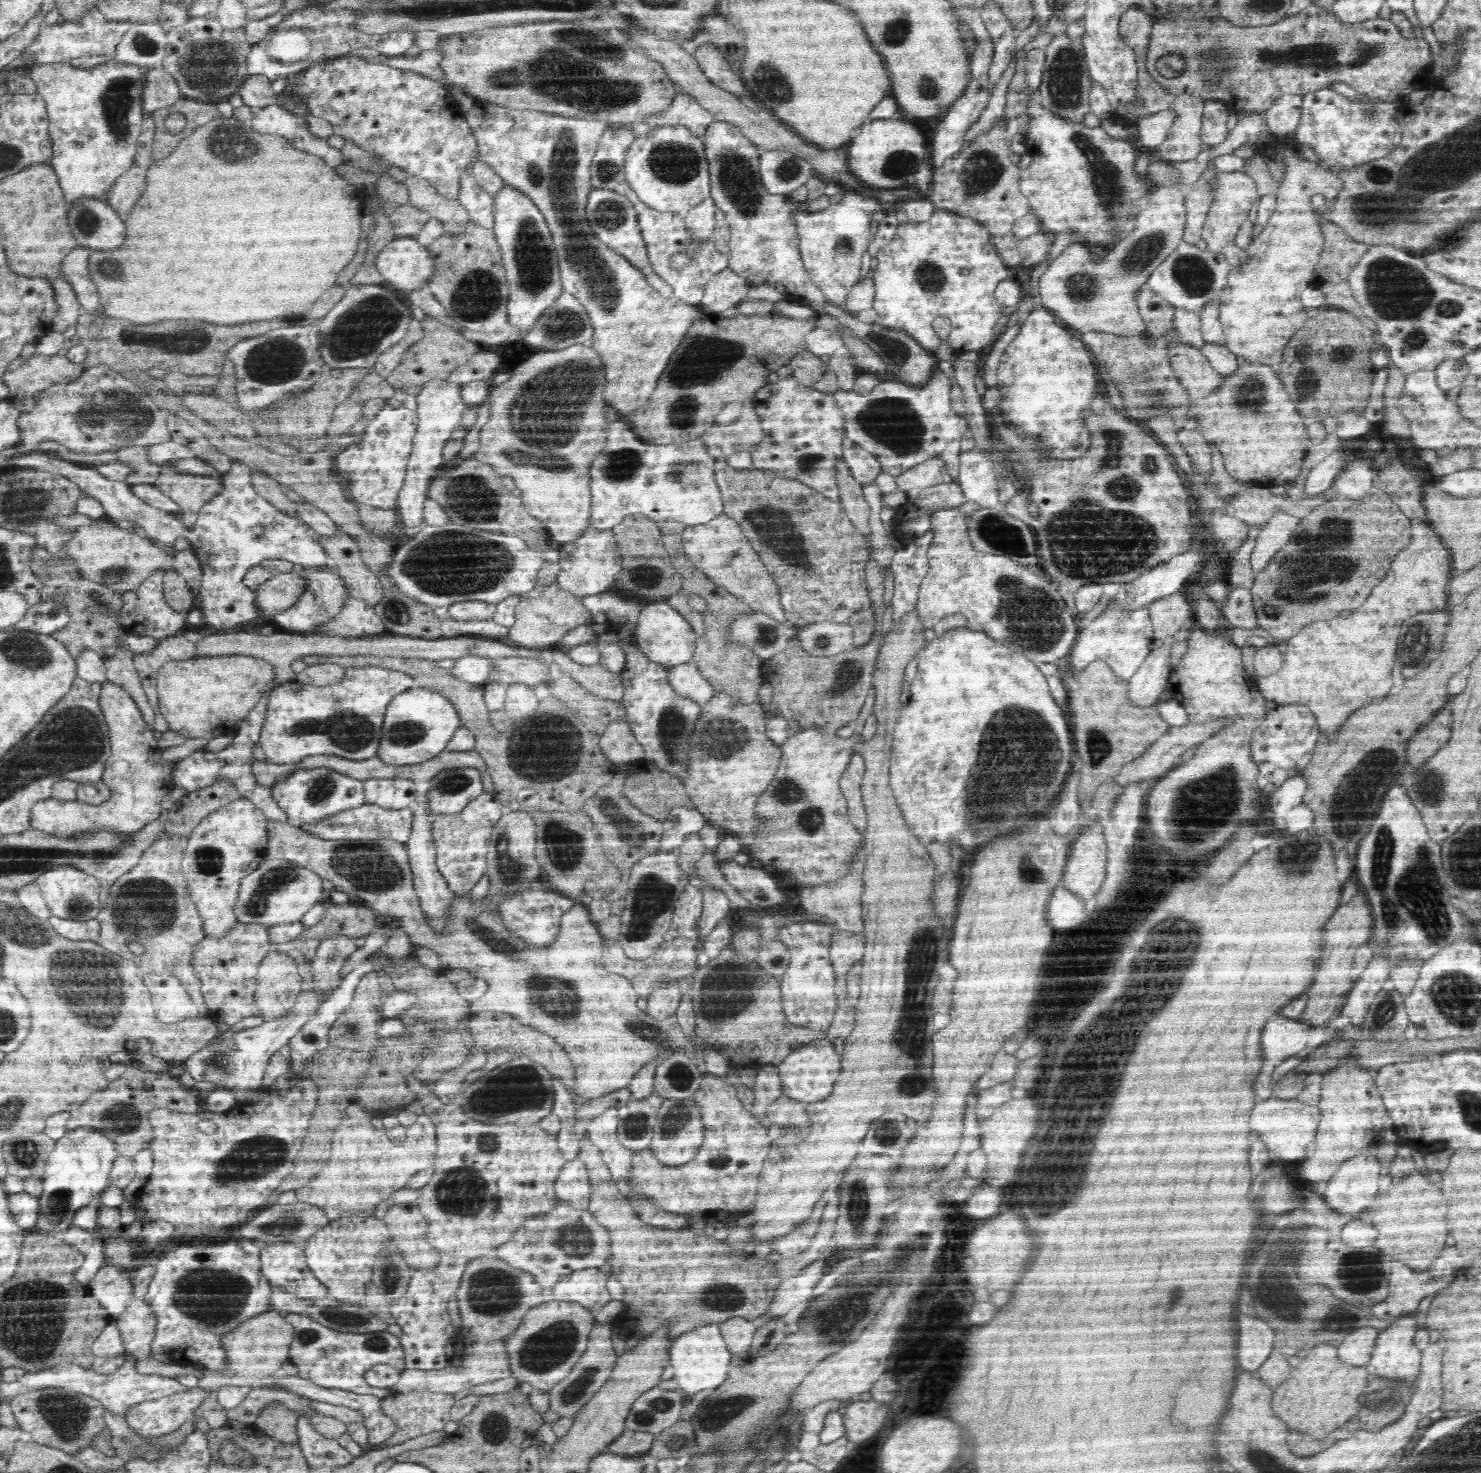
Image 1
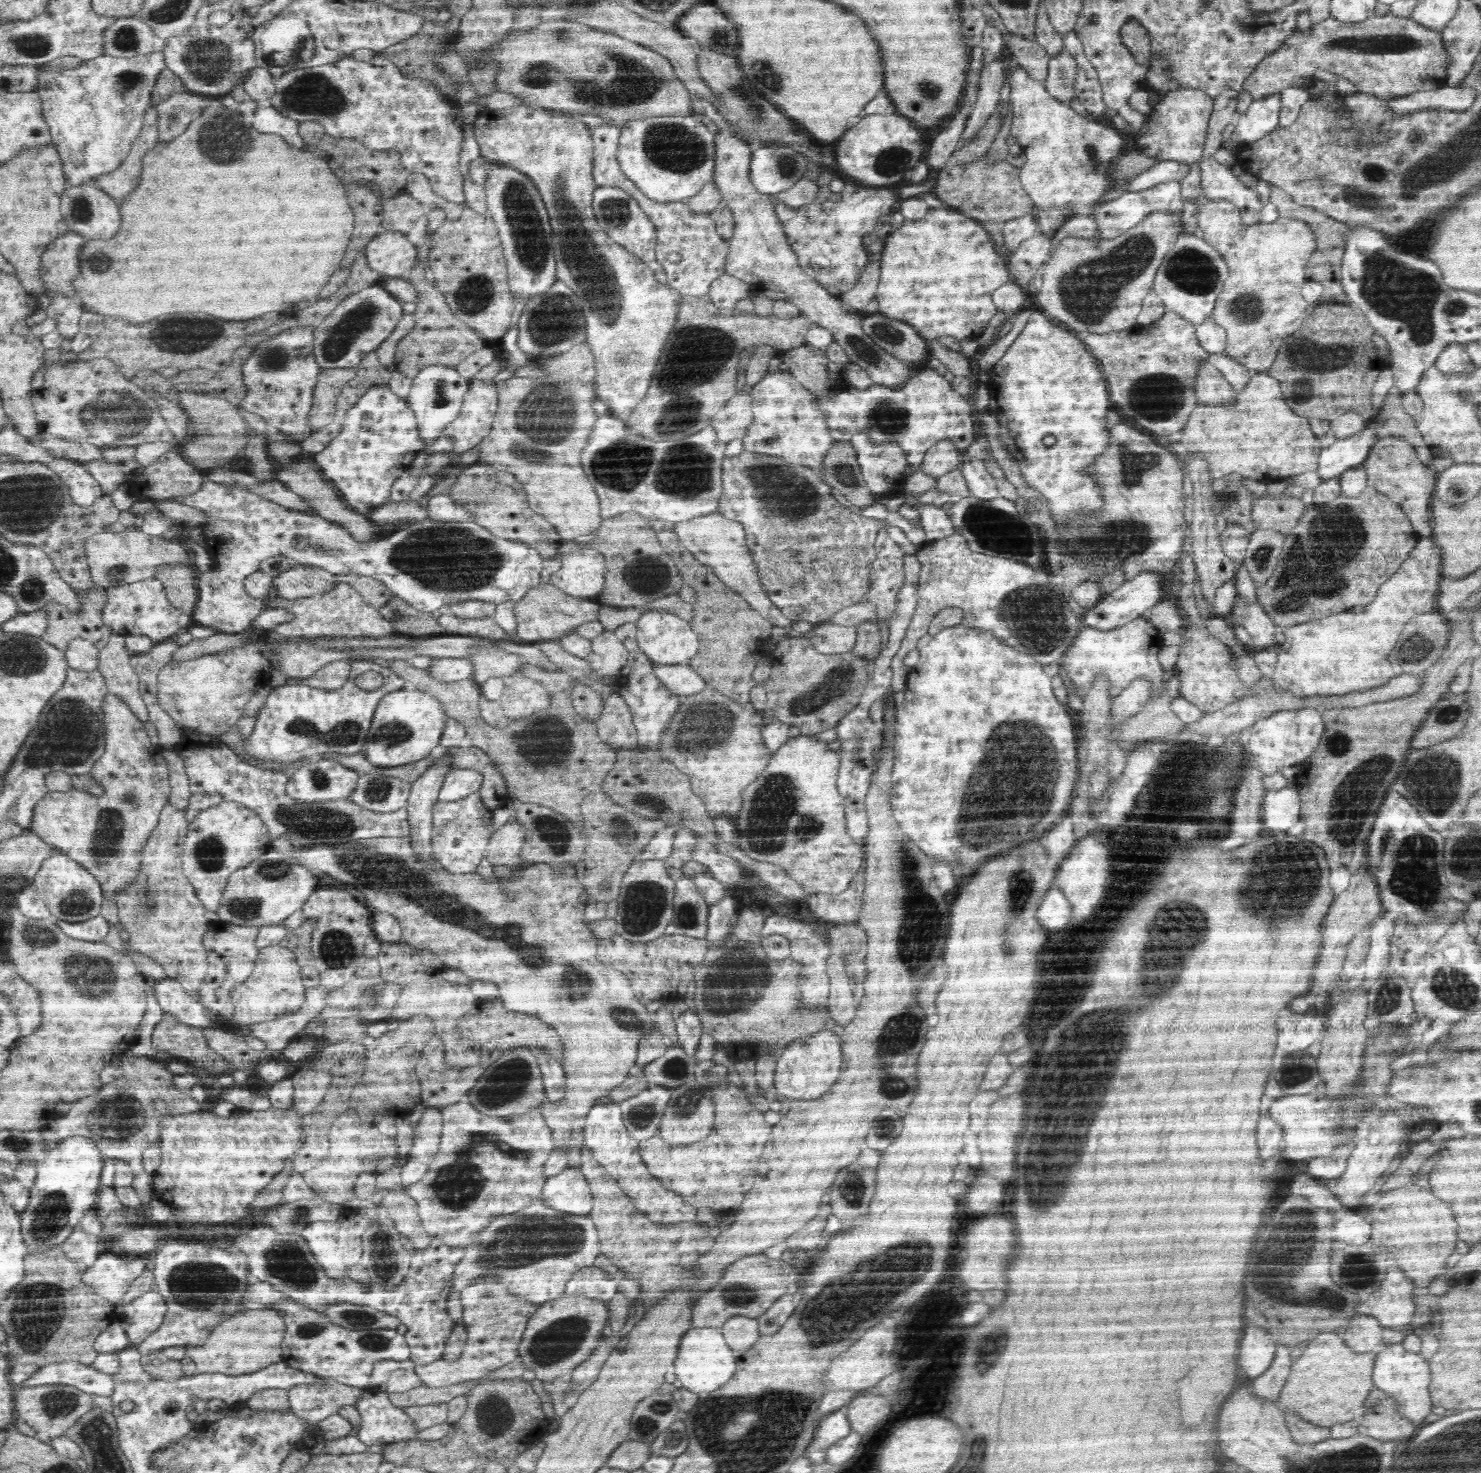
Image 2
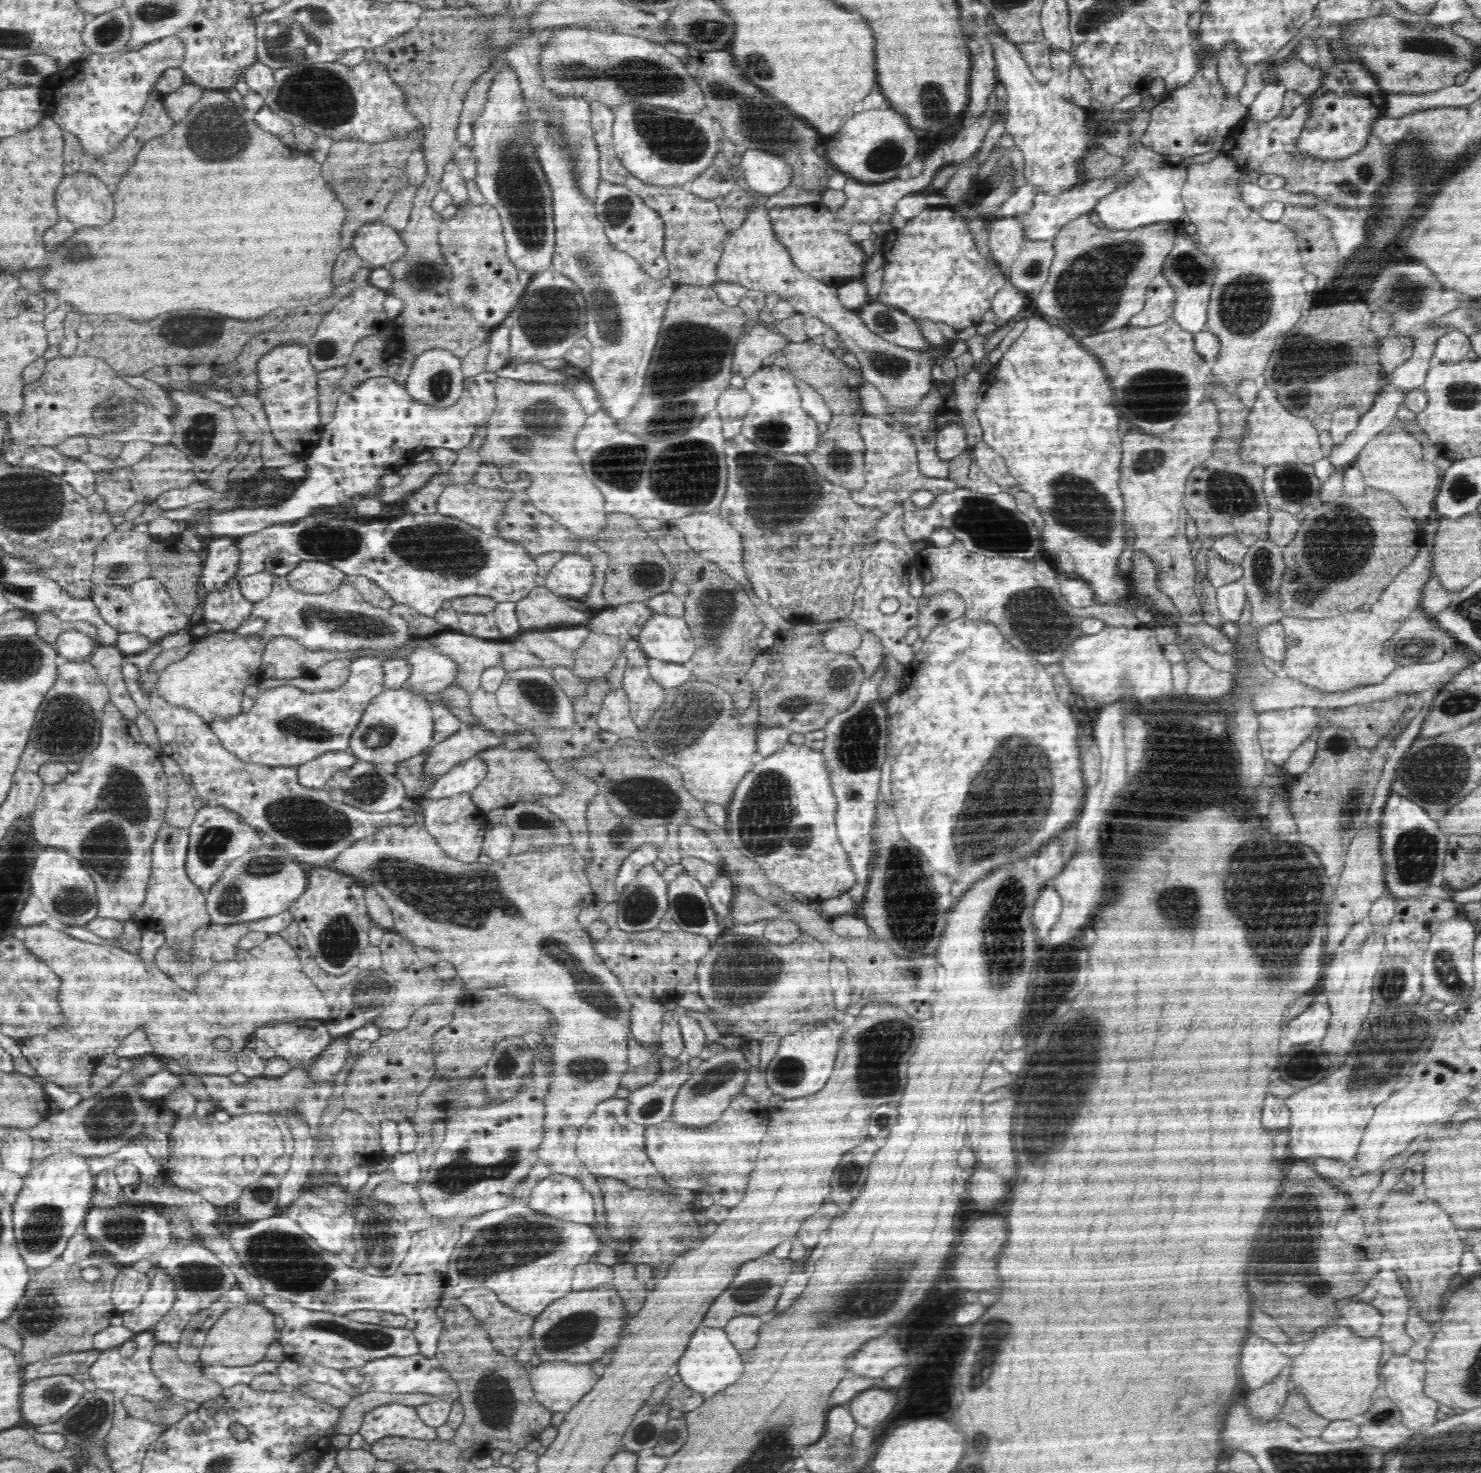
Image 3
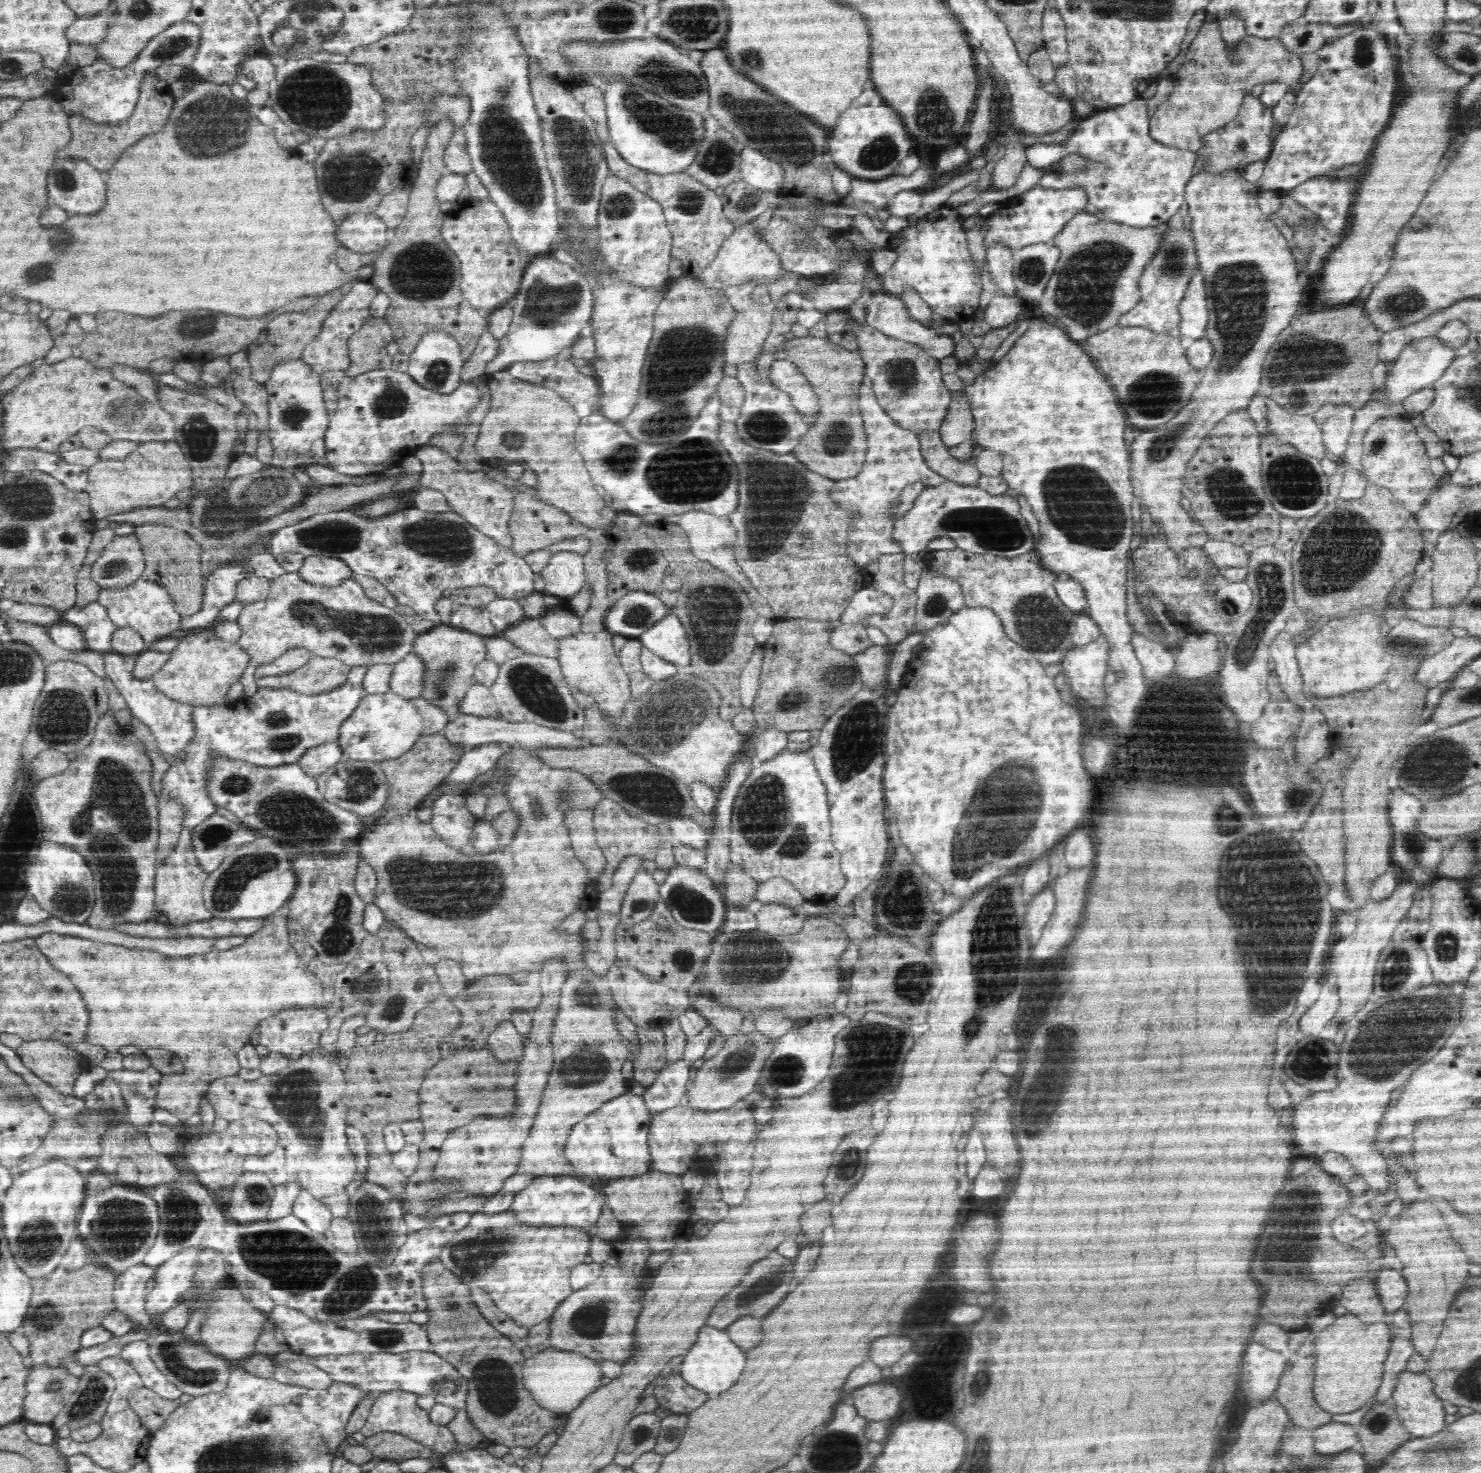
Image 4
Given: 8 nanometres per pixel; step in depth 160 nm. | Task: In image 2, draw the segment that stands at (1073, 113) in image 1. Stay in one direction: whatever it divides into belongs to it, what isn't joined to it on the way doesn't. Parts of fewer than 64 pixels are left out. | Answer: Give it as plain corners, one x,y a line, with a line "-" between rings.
1064,48
1049,60
1047,77
1042,83
1050,96
1069,105
1076,98
1076,76
1078,63

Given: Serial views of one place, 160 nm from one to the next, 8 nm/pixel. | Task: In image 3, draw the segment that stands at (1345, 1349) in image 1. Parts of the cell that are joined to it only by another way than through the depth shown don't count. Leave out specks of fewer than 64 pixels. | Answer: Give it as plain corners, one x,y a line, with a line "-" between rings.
1352,1302
1350,1306
1340,1310
1342,1318
1346,1318
1348,1328
1354,1330
1358,1338
1372,1338
1378,1336
1380,1324
1382,1324
1382,1314
1377,1308
1362,1304
1362,1302

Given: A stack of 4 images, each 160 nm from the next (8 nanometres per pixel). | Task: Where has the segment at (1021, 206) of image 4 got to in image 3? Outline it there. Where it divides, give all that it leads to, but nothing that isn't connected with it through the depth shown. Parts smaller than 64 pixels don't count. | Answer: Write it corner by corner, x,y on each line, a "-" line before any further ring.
1114,178
1090,179
1059,196
1039,193
1028,212
1014,214
1014,217
1024,226
1025,240
1035,241
1055,238
1066,224
1080,215
1094,211
1098,202
1104,196
1116,192
1121,186
1121,182
1123,180
1114,180

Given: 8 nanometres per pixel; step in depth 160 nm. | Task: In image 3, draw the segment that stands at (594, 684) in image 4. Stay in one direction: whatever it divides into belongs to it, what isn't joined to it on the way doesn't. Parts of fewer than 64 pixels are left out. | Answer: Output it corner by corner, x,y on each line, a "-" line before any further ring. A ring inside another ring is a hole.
590,631
582,648
575,651
573,674
588,682
606,677
621,658
623,640
624,638
-
623,687
612,690
604,696
605,700
597,717
599,727
613,732
620,738
636,738
640,732
629,712
629,701

